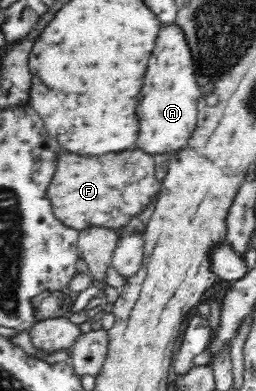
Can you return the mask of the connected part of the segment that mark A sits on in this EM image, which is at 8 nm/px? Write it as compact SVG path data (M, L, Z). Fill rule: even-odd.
M176 22L169 28L162 26L135 112L139 118L137 148L153 157L156 154L173 156L185 150L196 128L199 97L199 83L185 33Z

